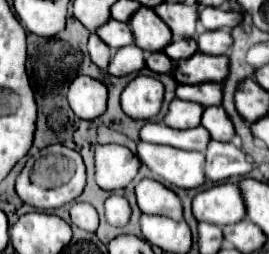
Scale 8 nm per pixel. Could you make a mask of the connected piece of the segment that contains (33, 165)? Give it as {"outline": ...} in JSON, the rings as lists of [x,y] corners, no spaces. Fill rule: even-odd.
{"outline":[[[64,145],[44,147],[36,159],[26,161],[26,165],[16,177],[18,197],[36,209],[56,209],[74,201],[82,193],[84,185],[86,185],[86,169],[82,157]]]}

